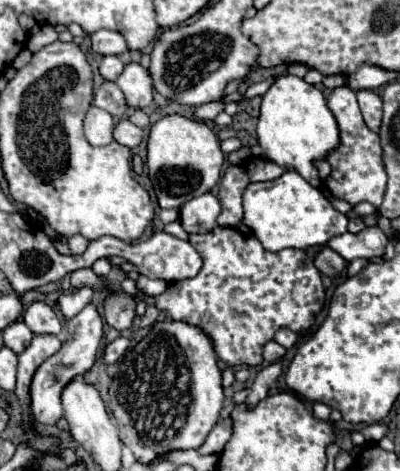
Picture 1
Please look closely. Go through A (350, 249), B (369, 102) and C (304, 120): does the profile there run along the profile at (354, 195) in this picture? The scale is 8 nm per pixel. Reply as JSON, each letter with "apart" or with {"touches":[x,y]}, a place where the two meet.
{"A":"apart","B":{"touches":[362,115]},"C":{"touches":[336,123]}}

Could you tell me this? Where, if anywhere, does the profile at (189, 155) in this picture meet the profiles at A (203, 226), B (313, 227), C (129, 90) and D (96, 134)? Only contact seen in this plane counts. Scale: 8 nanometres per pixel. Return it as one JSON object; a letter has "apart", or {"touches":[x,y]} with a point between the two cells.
{"A":{"touches":[193,198]},"B":"apart","C":"apart","D":"apart"}

